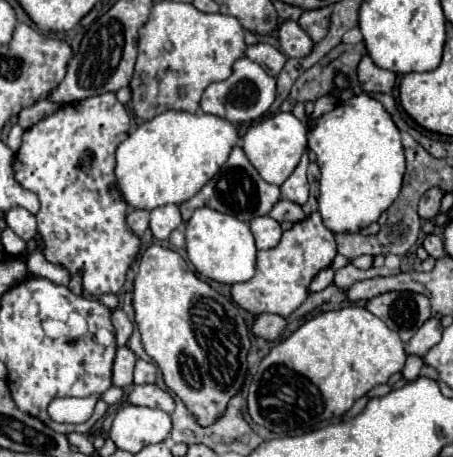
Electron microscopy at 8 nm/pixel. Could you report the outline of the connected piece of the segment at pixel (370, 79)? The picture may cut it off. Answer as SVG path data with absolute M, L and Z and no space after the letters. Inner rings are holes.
M364 56L358 64L358 82L364 92L376 94L376 92L392 92L396 84L396 74L390 70L382 70L374 64L370 56ZM390 84L390 88L388 88Z

